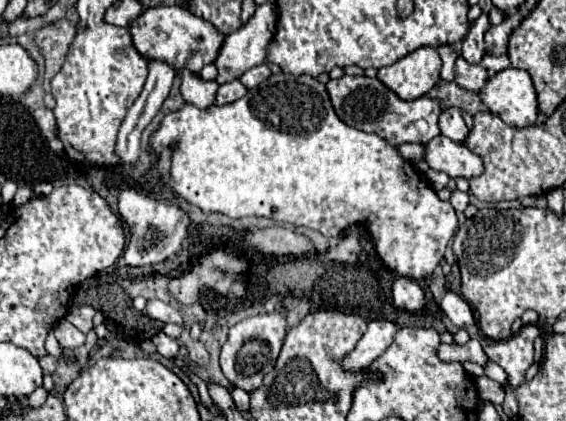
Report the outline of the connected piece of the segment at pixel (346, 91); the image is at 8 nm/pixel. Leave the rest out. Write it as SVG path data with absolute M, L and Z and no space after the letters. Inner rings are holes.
M344 75L342 79L330 79L326 87L338 117L346 125L362 129L366 133L376 133L392 145L402 145L402 143L426 145L430 139L440 135L438 129L438 117L442 113L440 99L424 95L414 101L404 101L394 91L390 91L382 81L370 79L366 75L362 77Z

